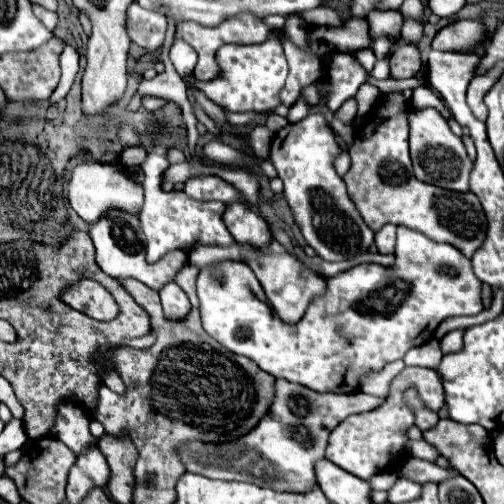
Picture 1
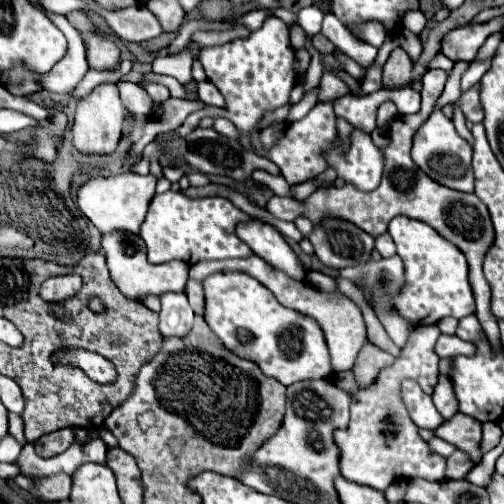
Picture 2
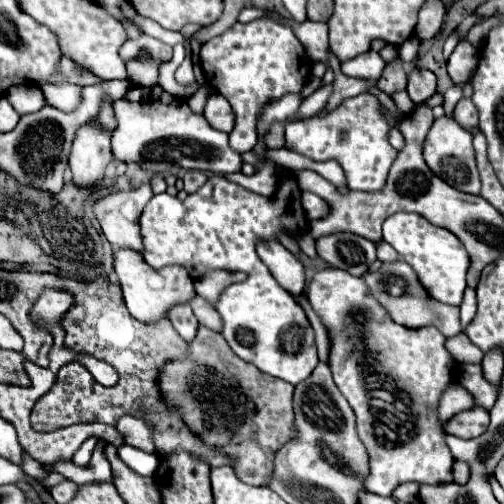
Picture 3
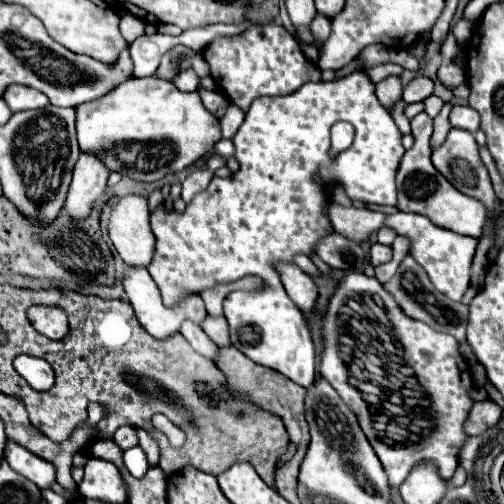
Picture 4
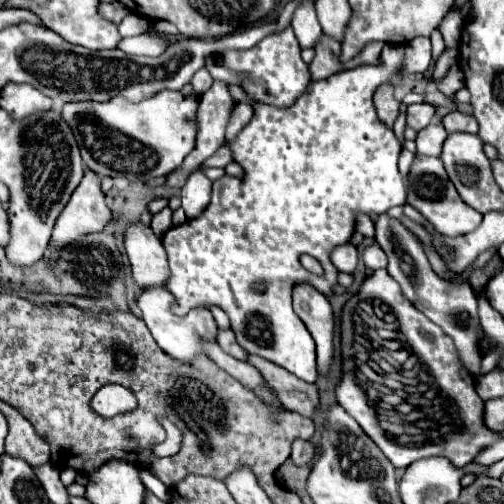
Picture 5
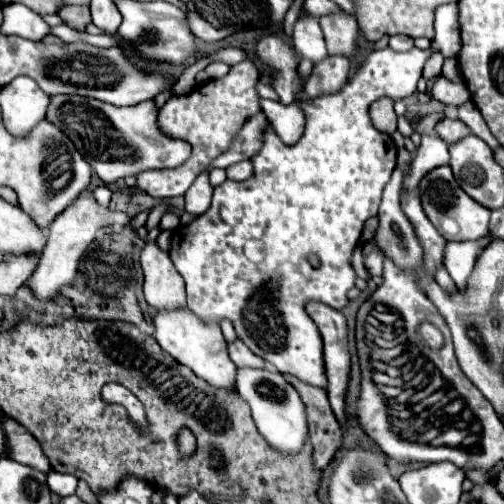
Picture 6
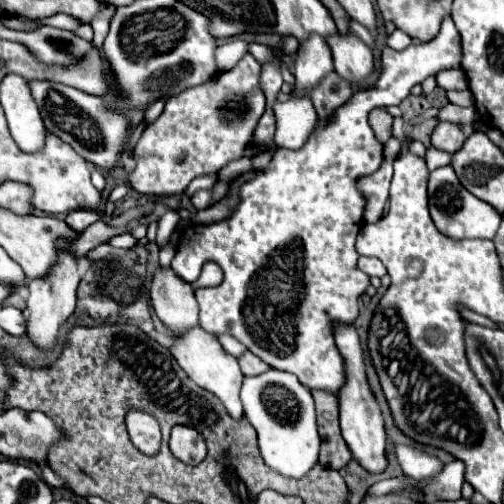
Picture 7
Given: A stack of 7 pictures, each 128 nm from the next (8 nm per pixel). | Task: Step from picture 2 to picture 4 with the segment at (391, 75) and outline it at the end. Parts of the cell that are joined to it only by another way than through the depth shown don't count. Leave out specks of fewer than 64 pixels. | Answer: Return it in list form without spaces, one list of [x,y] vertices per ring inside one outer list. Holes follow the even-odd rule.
[[[388,76],[376,84],[376,96],[386,110],[392,110],[396,102],[402,100],[402,84],[398,76]]]

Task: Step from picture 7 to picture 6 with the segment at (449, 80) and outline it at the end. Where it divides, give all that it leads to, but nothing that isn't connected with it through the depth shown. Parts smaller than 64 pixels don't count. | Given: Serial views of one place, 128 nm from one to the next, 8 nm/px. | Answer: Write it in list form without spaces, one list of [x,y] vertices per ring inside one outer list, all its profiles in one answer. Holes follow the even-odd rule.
[[[454,58],[444,60],[442,76],[444,76],[444,78],[448,78],[450,82],[462,82],[462,76],[460,76],[460,70],[458,70],[458,64],[456,64],[456,60],[454,60]]]

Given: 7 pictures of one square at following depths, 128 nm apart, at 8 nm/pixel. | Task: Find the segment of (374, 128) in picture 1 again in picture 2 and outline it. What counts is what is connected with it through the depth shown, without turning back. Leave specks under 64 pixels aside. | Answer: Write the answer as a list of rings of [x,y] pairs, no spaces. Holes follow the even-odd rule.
[[[422,104],[420,112],[394,118],[394,122],[388,128],[392,142],[390,142],[390,146],[382,148],[382,152],[386,156],[386,166],[384,166],[382,182],[376,190],[362,192],[350,184],[346,184],[342,188],[334,188],[334,186],[326,186],[322,190],[318,188],[318,190],[314,190],[314,194],[310,194],[310,204],[314,210],[314,216],[310,216],[310,222],[314,226],[318,226],[326,218],[338,218],[338,220],[352,222],[354,226],[362,228],[364,232],[368,232],[374,238],[384,234],[388,228],[388,222],[398,214],[404,214],[408,218],[422,220],[422,222],[430,224],[446,240],[450,240],[464,252],[464,256],[470,264],[468,280],[470,280],[470,286],[472,286],[472,292],[476,298],[476,316],[486,332],[486,338],[488,338],[492,350],[500,352],[500,330],[498,330],[498,324],[488,308],[491,302],[491,290],[483,273],[484,256],[486,256],[488,248],[492,248],[494,236],[496,236],[488,208],[482,204],[482,200],[476,194],[464,194],[464,192],[446,188],[442,184],[436,184],[430,176],[426,176],[424,172],[420,172],[420,168],[416,168],[416,164],[412,162],[412,156],[410,156],[412,138],[414,138],[416,130],[424,124],[424,120],[428,120],[434,106],[436,104]]]

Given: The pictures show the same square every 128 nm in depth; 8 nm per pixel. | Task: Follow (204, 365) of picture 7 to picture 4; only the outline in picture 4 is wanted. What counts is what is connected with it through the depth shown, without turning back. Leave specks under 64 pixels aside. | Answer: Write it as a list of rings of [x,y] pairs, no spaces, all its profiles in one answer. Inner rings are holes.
[[[128,268],[128,272],[124,274],[124,290],[126,290],[126,296],[136,312],[136,318],[138,322],[146,328],[146,332],[150,336],[154,336],[156,340],[168,340],[172,338],[174,334],[180,332],[180,324],[184,320],[192,320],[194,324],[200,324],[200,320],[204,320],[204,316],[208,316],[206,308],[204,308],[204,302],[200,296],[188,296],[180,306],[176,308],[166,308],[162,304],[162,296],[160,296],[160,290],[156,286],[156,282],[152,280],[152,276],[148,274],[148,270],[144,268]]]

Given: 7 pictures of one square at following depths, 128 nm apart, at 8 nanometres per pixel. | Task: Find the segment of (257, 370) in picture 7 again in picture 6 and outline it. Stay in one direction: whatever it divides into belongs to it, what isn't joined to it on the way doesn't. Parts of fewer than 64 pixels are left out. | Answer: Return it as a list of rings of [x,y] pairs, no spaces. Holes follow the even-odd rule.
[[[236,340],[232,344],[228,344],[228,354],[232,358],[232,362],[238,368],[268,368],[266,360],[262,360],[260,356],[254,356],[254,352],[250,352],[242,340]]]

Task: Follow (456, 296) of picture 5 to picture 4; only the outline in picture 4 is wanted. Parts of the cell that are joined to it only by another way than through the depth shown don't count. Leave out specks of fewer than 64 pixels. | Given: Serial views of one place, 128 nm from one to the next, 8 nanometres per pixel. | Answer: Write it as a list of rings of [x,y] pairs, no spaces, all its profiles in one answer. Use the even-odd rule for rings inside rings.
[[[406,254],[406,258],[400,262],[396,274],[392,276],[390,282],[384,284],[384,288],[386,288],[388,292],[392,292],[392,296],[394,296],[396,302],[400,304],[400,308],[402,308],[410,318],[422,320],[422,322],[426,322],[428,326],[432,326],[432,328],[436,328],[436,330],[440,330],[440,332],[452,334],[456,340],[464,342],[464,338],[466,338],[468,306],[462,304],[462,302],[448,300],[444,294],[440,294],[440,292],[430,284],[426,270],[412,258],[412,254]]]

